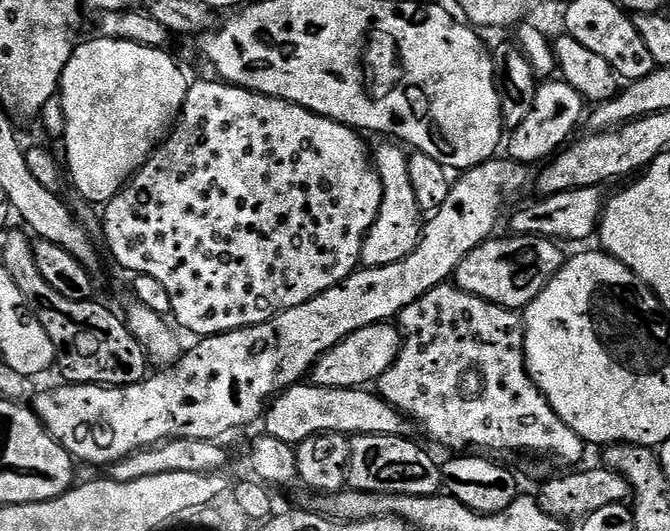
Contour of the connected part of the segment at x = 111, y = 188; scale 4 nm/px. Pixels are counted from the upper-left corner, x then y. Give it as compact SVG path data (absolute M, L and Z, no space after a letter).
M105 36L95 39L88 40L85 44L77 43L73 47L70 62L66 62L66 70L60 79L58 95L66 114L62 143L67 179L68 176L72 179L72 184L82 199L103 206L122 191L132 175L164 143L164 137L172 131L184 108L190 80L189 77L184 77L183 70L176 65L171 51L138 46L138 42Z

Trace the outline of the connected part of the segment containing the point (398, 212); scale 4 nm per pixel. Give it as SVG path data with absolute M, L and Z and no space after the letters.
M384 143L388 144L382 145L377 152L376 149L374 152L376 173L380 176L384 187L384 197L378 218L369 230L360 251L360 258L365 268L390 266L406 258L406 254L410 254L422 238L422 213L414 198L414 185L410 182L409 153L399 143Z

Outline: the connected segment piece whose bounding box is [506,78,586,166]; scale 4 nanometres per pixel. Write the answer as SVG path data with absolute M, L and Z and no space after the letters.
M562 78L549 79L537 87L534 106L530 110L530 114L526 114L526 122L511 129L509 136L512 137L509 140L507 137L506 140L507 155L519 164L529 166L535 166L539 160L547 161L549 157L561 151L569 143L570 137L573 135L571 132L582 124L585 116L586 101L580 96L578 90Z

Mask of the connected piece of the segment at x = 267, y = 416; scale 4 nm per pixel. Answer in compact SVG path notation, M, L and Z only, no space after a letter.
M301 382L284 389L269 403L263 417L263 431L293 446L323 432L342 432L352 436L386 434L411 437L413 421L400 409L386 402L375 391L359 388L319 388L311 382Z

